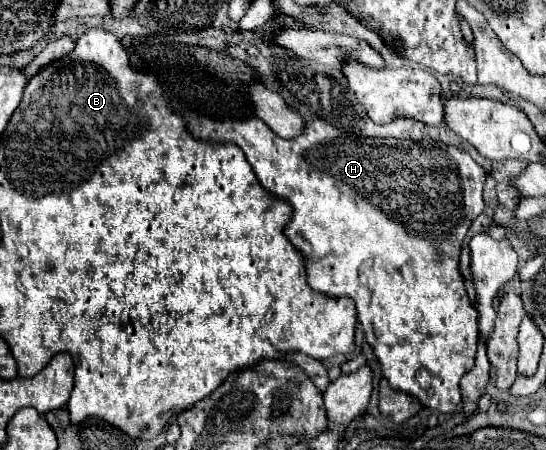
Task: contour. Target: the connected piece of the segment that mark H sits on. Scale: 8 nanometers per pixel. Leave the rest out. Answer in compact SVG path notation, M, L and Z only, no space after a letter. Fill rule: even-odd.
M172 102L170 106L174 108L174 112L178 112L184 122L188 132L192 132L194 138L204 140L204 142L234 142L238 144L260 186L268 192L272 192L274 196L278 196L280 200L288 202L292 206L292 220L288 220L284 234L290 240L290 244L302 254L304 258L304 266L306 266L306 276L308 276L308 284L312 290L318 290L326 296L350 296L356 302L356 310L358 310L358 320L364 326L366 338L370 342L370 346L374 348L374 354L378 356L380 364L382 364L382 372L388 378L392 388L398 388L402 392L410 392L410 396L418 396L418 400L422 400L424 406L440 410L440 412L456 412L458 404L462 402L462 394L460 394L460 378L472 370L474 366L474 354L476 354L476 342L478 342L478 312L476 308L470 304L468 296L466 296L466 288L464 288L464 280L458 272L458 256L460 256L460 248L464 242L464 236L472 224L472 220L482 212L484 202L482 202L482 188L484 182L488 178L488 172L476 164L466 152L458 150L456 146L446 146L442 142L436 140L398 140L398 138L362 138L362 136L348 136L344 132L340 132L338 128L330 126L326 120L316 118L312 122L306 124L302 136L284 140L280 136L276 136L266 124L262 124L260 118L248 118L248 120L212 120L208 116L202 114L192 114L188 108L176 108ZM392 194L404 194L410 200L406 200L406 204L410 204L416 196L420 198L428 198L432 200L442 200L442 204L450 202L450 208L384 208L384 196L392 196Z

